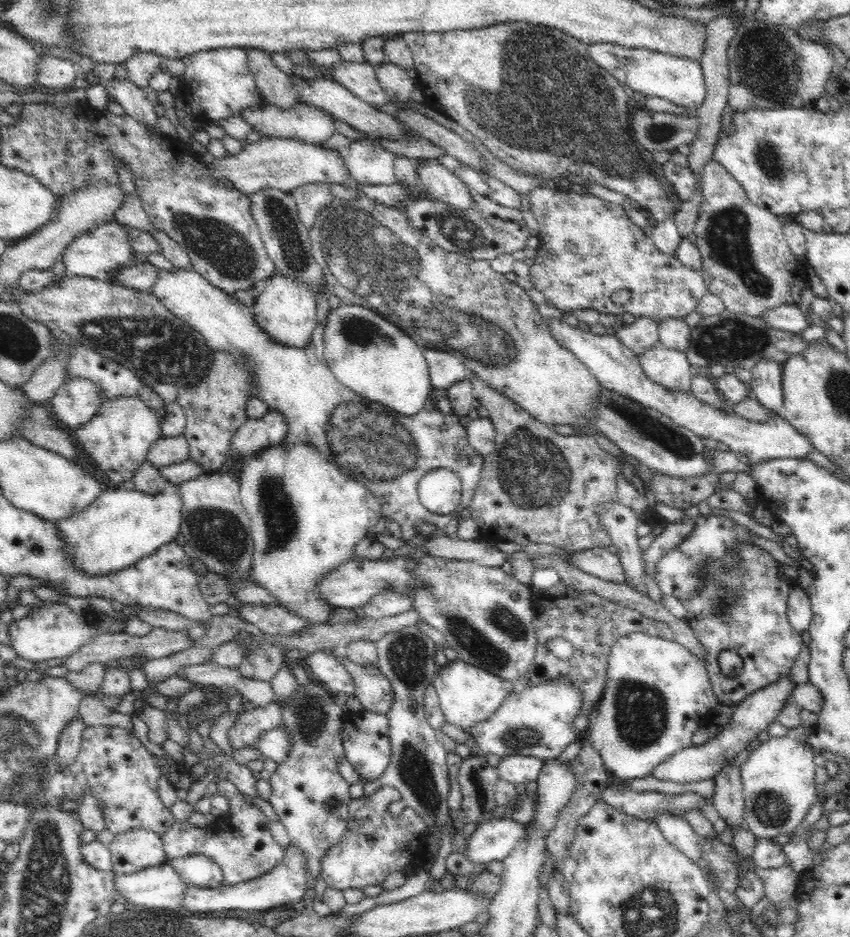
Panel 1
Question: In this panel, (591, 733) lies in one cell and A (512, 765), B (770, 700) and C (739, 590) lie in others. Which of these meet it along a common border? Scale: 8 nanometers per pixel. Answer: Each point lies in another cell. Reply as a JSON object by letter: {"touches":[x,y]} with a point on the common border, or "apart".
{"A":"apart","B":{"touches":[668,756]},"C":{"touches":[711,683]}}

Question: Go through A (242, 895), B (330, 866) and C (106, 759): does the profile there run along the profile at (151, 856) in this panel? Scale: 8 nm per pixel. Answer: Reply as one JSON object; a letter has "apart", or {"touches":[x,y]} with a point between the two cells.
{"A":"apart","B":"apart","C":{"touches":[142,828]}}

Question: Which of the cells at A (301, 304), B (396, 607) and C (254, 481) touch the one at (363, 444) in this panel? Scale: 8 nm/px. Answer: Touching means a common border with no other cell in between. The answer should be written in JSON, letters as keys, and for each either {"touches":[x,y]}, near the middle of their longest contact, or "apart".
{"A":{"touches":[278,341]},"B":"apart","C":{"touches":[341,468]}}

